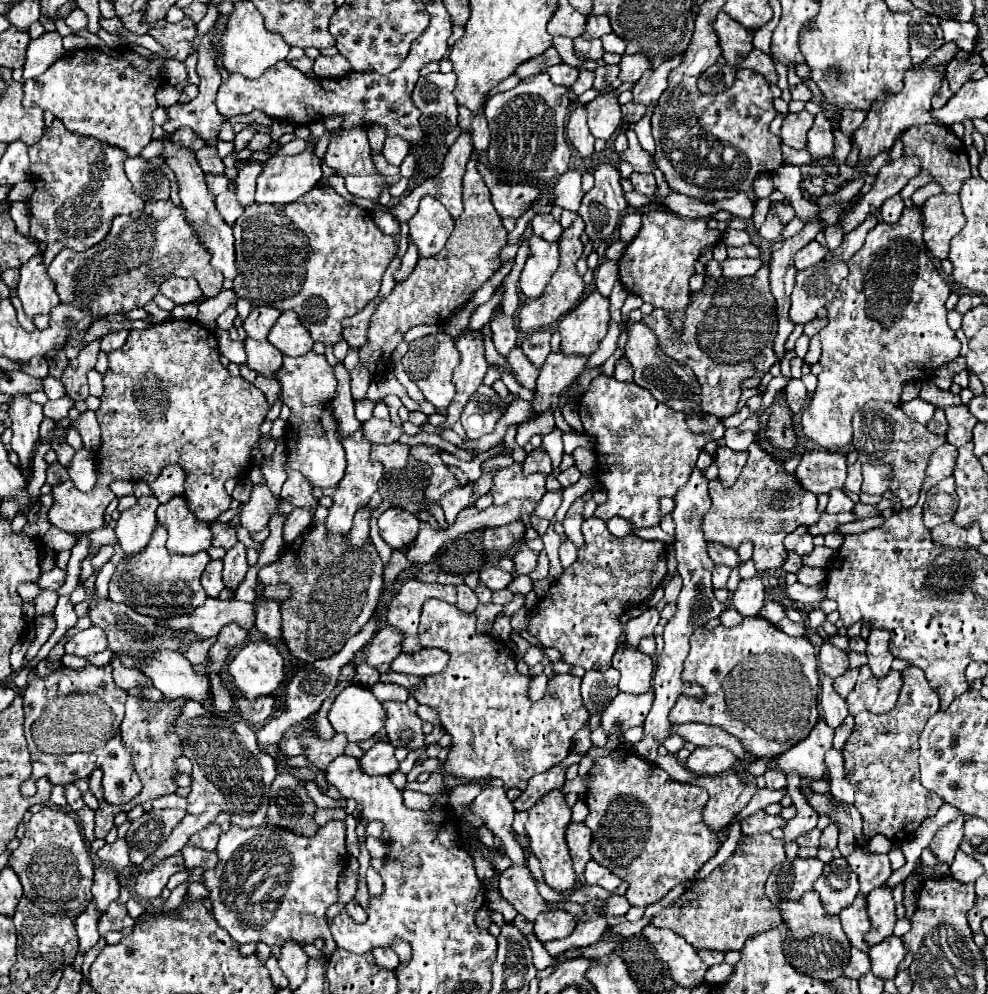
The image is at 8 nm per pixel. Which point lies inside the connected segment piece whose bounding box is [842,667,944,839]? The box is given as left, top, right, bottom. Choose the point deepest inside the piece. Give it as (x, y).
(881, 757)

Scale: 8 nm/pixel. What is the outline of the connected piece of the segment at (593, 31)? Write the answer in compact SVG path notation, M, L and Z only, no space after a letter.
M600 15L600 17L588 17L586 21L586 31L582 33L584 39L596 39L596 37L602 37L606 33L612 33L612 27L610 27L610 21L606 15Z

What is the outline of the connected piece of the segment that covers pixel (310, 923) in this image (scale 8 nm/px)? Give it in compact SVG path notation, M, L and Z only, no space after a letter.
M331 820L320 827L314 837L300 837L284 829L240 829L232 825L226 833L220 835L218 843L218 865L204 871L204 885L210 891L212 913L216 921L226 931L242 931L244 941L262 941L270 947L282 947L284 941L294 939L302 947L314 943L316 937L324 937L326 951L334 949L334 939L324 921L326 909L338 901L336 883L343 867L348 861L346 853L346 824L343 821Z

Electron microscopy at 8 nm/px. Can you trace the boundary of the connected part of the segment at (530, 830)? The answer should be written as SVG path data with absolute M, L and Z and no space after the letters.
M554 789L554 791L542 795L534 803L534 807L528 809L528 813L530 813L530 817L526 821L526 833L530 839L530 849L540 859L540 867L542 867L546 883L560 893L570 891L576 885L576 875L572 869L572 859L568 855L566 839L564 839L566 825L570 823L570 807L566 803L566 795L562 793L562 789Z

